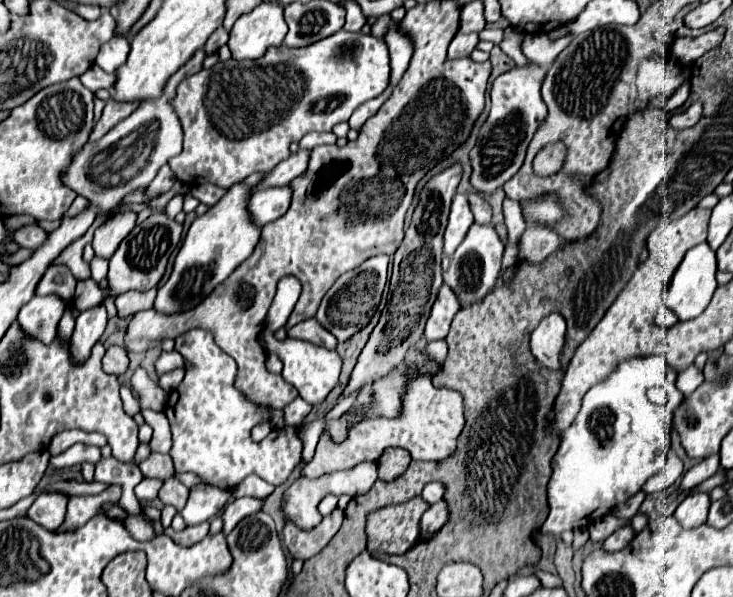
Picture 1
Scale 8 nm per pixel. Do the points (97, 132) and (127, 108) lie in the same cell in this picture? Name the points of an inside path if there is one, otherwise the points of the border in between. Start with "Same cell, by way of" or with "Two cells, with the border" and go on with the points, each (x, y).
Same cell, by way of (111, 120)

